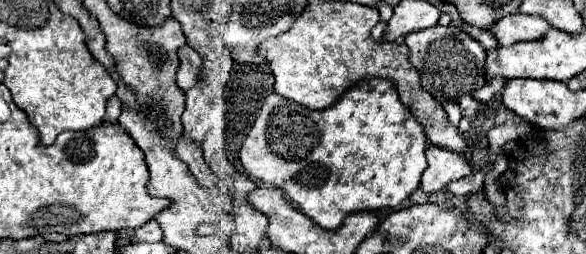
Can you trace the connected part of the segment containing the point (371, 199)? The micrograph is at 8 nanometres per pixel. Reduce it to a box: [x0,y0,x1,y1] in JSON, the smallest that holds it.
[240,78,426,230]

